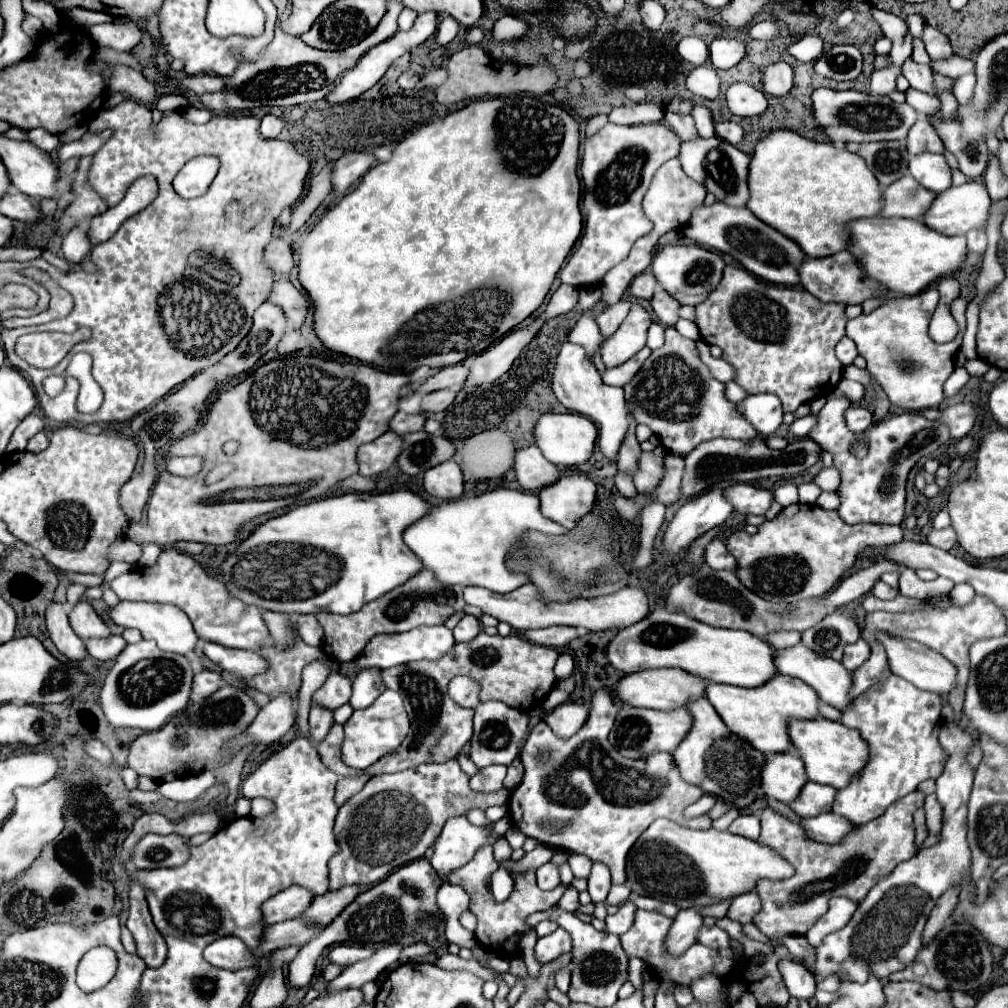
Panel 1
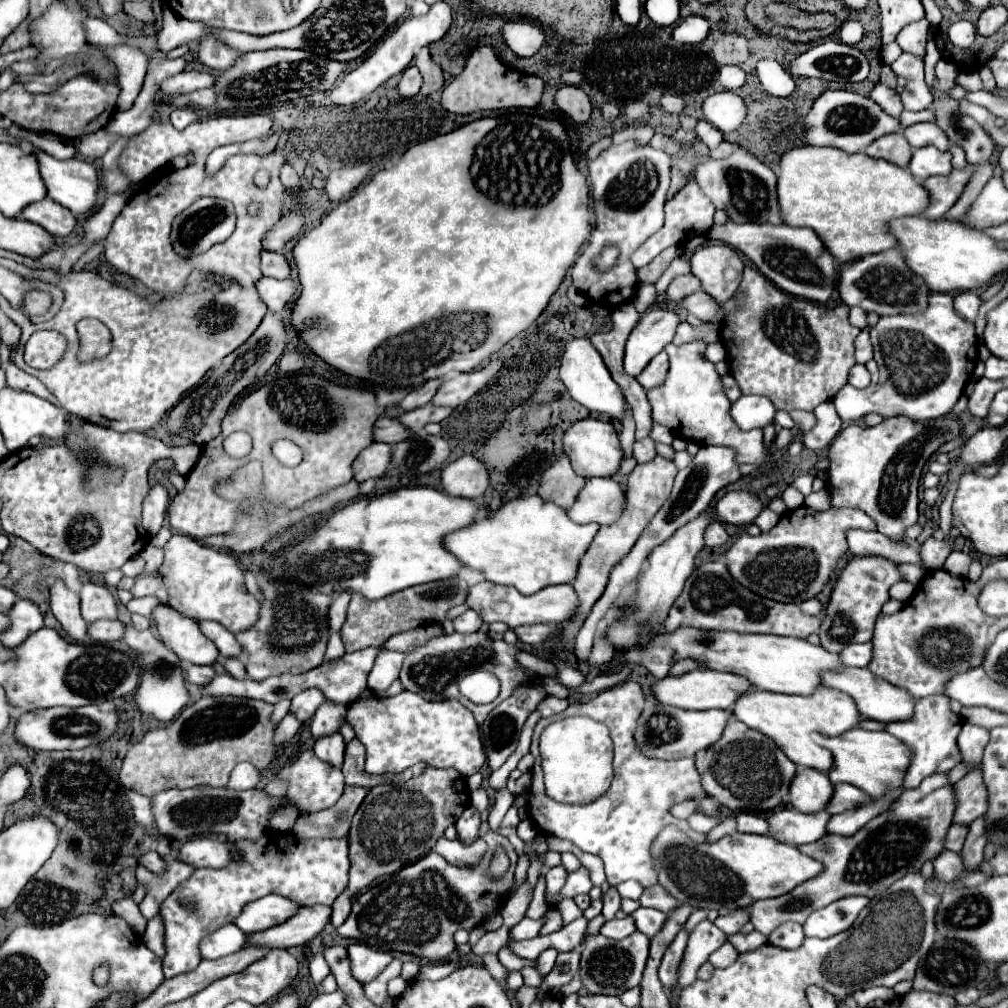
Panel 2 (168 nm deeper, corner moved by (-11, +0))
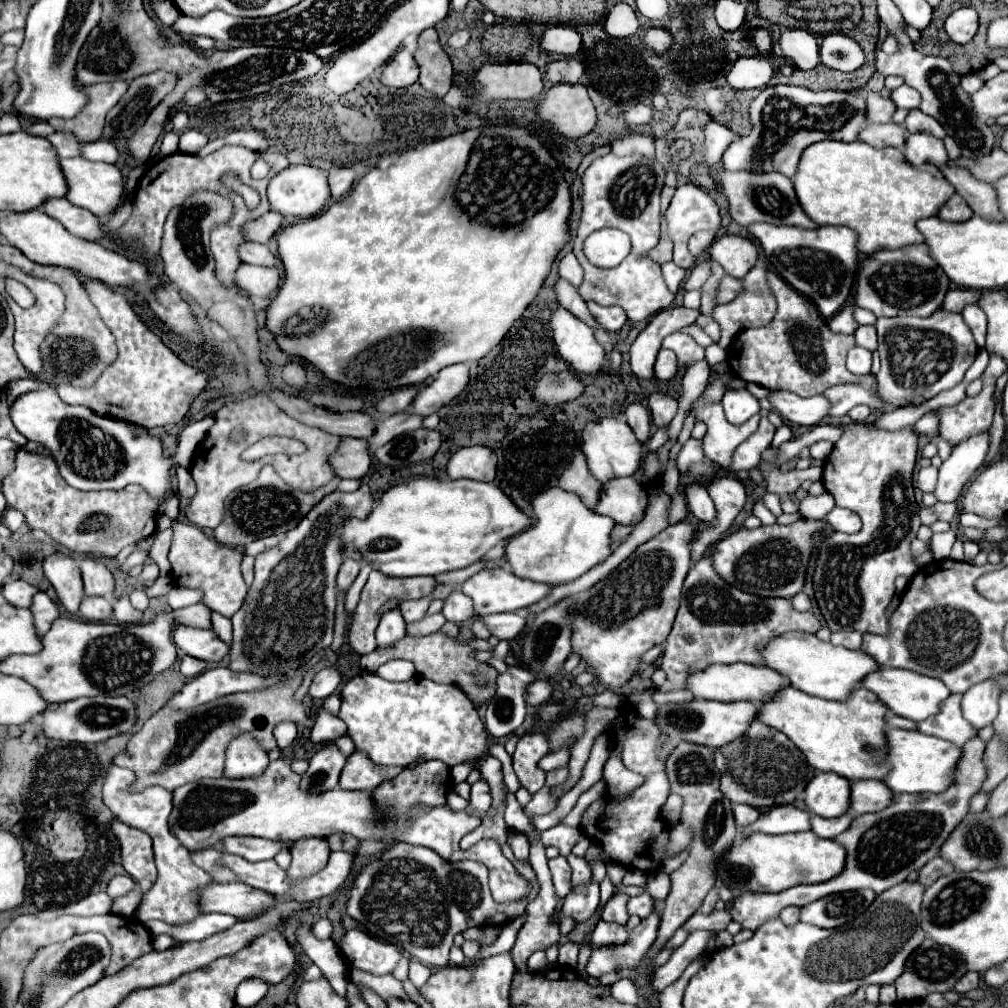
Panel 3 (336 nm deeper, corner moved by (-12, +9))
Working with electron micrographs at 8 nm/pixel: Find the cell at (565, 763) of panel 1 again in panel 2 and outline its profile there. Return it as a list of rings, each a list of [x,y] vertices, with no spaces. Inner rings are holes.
[[[626,681],[618,687],[602,691],[588,703],[570,705],[566,711],[558,713],[556,717],[540,719],[534,727],[534,739],[530,749],[530,753],[536,757],[536,763],[532,769],[534,783],[530,789],[534,797],[528,801],[528,813],[532,821],[536,821],[542,833],[556,835],[560,839],[570,839],[582,851],[598,855],[604,861],[608,883],[614,887],[628,879],[638,881],[642,887],[652,887],[658,883],[658,873],[654,869],[654,857],[652,857],[652,843],[666,825],[676,825],[694,843],[702,843],[706,839],[704,835],[694,833],[686,821],[674,819],[668,811],[674,803],[700,797],[700,793],[704,791],[700,785],[700,775],[694,767],[694,759],[646,757],[634,741],[634,729],[642,709],[644,709],[644,693],[640,685],[634,681]],[[572,715],[586,715],[586,717],[592,717],[594,721],[604,723],[610,729],[610,739],[614,743],[614,781],[610,789],[590,805],[564,805],[564,803],[552,801],[550,797],[544,797],[542,767],[538,763],[538,757],[540,757],[538,737],[542,729],[552,721],[558,721],[560,717],[572,717]]]

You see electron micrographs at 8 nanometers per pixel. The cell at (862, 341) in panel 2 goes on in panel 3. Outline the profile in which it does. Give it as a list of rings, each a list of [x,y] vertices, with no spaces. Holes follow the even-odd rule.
[[[859,326],[855,330],[855,340],[861,348],[867,348],[867,350],[877,350],[877,332],[875,332],[875,326]]]

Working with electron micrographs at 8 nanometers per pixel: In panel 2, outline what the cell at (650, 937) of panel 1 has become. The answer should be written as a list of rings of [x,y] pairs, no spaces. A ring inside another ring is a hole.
[[[648,907],[636,909],[636,911],[632,913],[632,917],[634,917],[634,921],[636,921],[636,927],[638,927],[642,933],[646,933],[648,937],[654,937],[654,935],[662,929],[662,925],[664,925],[664,921],[666,921],[666,913],[660,913],[660,911],[648,909]]]

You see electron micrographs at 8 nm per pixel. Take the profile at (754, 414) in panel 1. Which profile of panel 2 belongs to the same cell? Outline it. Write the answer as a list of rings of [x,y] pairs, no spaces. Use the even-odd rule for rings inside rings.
[[[742,395],[730,407],[730,417],[742,431],[750,431],[774,423],[774,413],[776,407],[772,405],[772,401],[756,395]]]

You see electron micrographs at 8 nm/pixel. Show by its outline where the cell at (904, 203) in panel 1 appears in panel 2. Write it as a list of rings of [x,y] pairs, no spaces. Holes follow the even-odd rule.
[[[966,165],[964,169],[956,169],[950,175],[944,175],[944,177],[928,177],[928,181],[924,181],[924,187],[930,193],[930,205],[924,211],[924,217],[942,219],[944,213],[962,195],[962,191],[964,191],[966,183],[970,181],[972,173],[974,173],[974,165]]]

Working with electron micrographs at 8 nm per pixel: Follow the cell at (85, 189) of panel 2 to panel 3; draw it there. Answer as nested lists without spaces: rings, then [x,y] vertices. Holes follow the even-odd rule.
[[[81,156],[77,158],[61,158],[59,160],[65,182],[69,192],[65,194],[65,198],[75,204],[81,206],[89,212],[93,212],[95,216],[103,216],[113,212],[119,204],[121,204],[121,196],[123,196],[123,176],[119,172],[117,166],[107,164],[107,162],[89,162]]]

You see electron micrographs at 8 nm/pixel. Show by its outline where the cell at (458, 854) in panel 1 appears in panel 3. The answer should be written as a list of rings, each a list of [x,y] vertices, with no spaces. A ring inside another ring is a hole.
[[[479,780],[477,784],[471,786],[471,798],[467,810],[475,814],[485,814],[491,808],[491,788],[485,780]]]

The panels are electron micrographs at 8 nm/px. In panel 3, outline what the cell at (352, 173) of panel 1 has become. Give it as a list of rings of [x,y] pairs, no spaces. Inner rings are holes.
[[[333,166],[329,170],[329,186],[331,186],[331,196],[335,200],[343,198],[351,186],[353,186],[353,180],[355,180],[355,170],[353,168],[347,168],[347,166]]]

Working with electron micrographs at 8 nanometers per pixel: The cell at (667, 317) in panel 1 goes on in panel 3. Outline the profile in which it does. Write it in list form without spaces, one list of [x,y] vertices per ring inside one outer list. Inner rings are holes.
[[[725,276],[725,278],[719,282],[719,286],[717,286],[715,300],[717,300],[717,304],[731,302],[733,296],[737,296],[739,292],[741,292],[741,280],[731,278],[731,276]]]

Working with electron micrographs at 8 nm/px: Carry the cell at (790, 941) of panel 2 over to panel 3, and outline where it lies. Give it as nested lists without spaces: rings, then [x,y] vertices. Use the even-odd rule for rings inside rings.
[[[789,906],[789,908],[785,908],[783,912],[781,912],[781,922],[785,924],[785,926],[791,926],[791,924],[797,924],[799,922],[799,908],[797,906]]]

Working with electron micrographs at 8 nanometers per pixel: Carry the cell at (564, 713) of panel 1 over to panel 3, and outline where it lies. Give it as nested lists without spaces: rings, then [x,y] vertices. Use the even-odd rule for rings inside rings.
[[[535,680],[531,686],[529,686],[529,692],[527,692],[527,702],[535,708],[547,704],[551,700],[551,694],[553,694],[553,688],[547,680]]]

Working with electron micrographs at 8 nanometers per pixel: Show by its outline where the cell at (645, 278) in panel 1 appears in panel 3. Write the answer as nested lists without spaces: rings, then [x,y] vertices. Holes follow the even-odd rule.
[[[701,262],[701,264],[693,266],[691,270],[687,270],[687,276],[685,276],[685,282],[683,282],[685,292],[689,292],[689,290],[699,290],[699,288],[705,284],[705,280],[709,278],[709,274],[711,274],[709,262]]]

